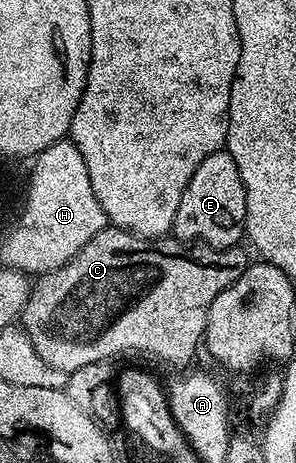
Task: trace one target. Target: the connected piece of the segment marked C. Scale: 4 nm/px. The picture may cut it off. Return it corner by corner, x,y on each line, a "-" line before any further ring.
106,226
89,245
82,247
69,262
61,265
61,269
51,271
47,275
38,276
34,280
31,288
31,296
27,298
27,303
23,307
21,316
21,326
24,333
33,341
33,349
37,349
38,355
44,361
49,361
49,365
68,373
81,369
81,365
93,365
93,361
115,361
118,355
127,355
130,351
140,351
143,355
156,355
163,363
172,363
175,367
186,368
191,358
195,355
195,350
200,350
207,334
207,318
209,317
209,305
217,301
217,293
229,289
241,273
249,265
249,258
242,251
242,246
236,245
226,249
208,247
206,245
188,245
174,237
160,237
158,239
145,239
141,235
135,235
132,231
123,231
120,227

